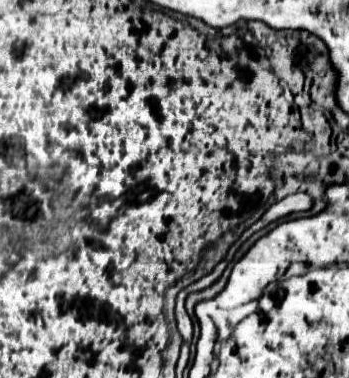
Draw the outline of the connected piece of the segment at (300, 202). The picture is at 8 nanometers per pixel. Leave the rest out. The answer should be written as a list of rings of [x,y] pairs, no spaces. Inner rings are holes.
[[[295,193],[295,195],[289,195],[289,197],[273,203],[273,205],[263,213],[263,217],[245,231],[245,239],[247,239],[249,235],[253,235],[255,231],[267,227],[269,223],[273,223],[273,221],[277,221],[277,219],[289,215],[289,213],[297,213],[297,211],[307,211],[307,209],[311,209],[311,203],[313,203],[313,201],[311,201],[311,197],[309,197],[307,193]]]

